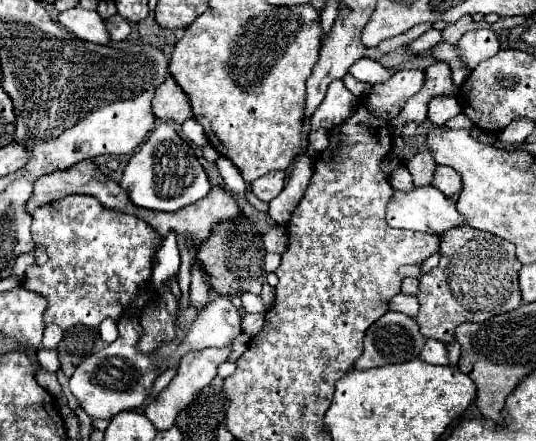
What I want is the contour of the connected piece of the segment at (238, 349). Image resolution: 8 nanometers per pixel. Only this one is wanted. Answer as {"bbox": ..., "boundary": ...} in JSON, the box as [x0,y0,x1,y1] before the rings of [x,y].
{"bbox":[227,334,250,361],"boundary":[[[245,334],[238,336],[233,343],[233,351],[227,361],[236,361],[248,349],[250,340]]]}

